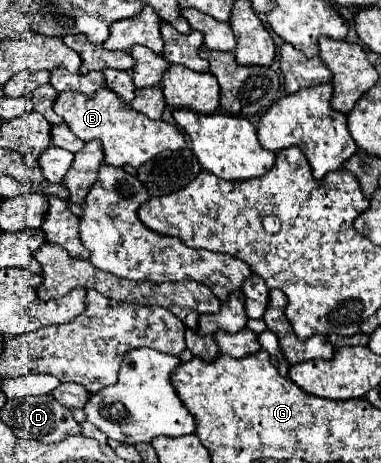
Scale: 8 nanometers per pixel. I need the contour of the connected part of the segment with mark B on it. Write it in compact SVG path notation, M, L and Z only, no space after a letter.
M100 88L92 96L82 92L60 92L54 102L54 112L64 118L70 130L82 140L100 140L104 148L104 164L110 166L142 166L154 154L162 150L180 150L184 146L184 134L164 120L150 120L130 110L110 88Z

